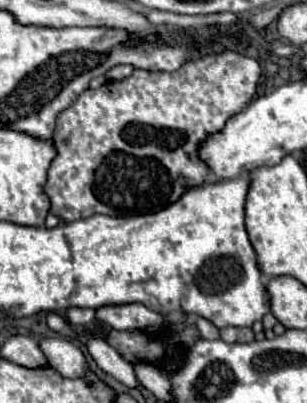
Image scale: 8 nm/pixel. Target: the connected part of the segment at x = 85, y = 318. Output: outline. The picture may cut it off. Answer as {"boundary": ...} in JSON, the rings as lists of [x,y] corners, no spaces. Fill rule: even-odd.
{"boundary":[[[68,309],[66,317],[72,325],[88,325],[96,319],[96,311],[94,309]]]}

